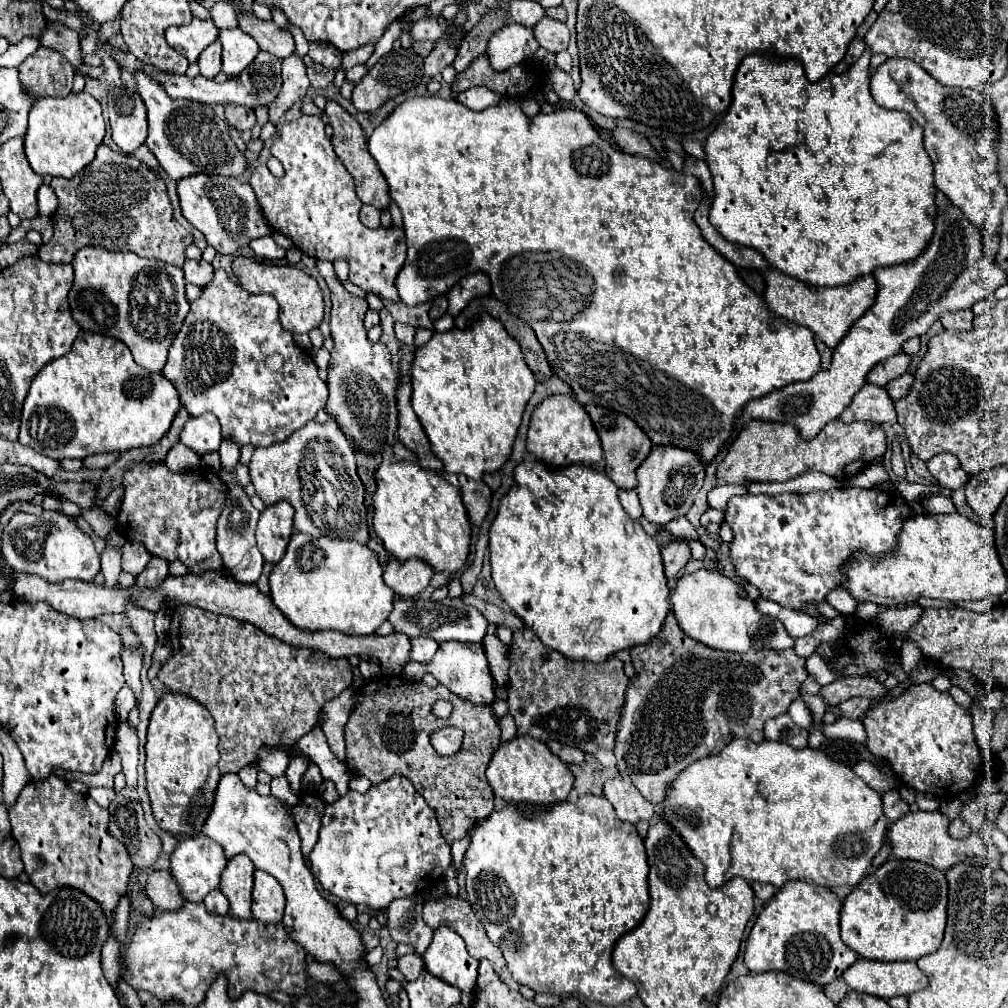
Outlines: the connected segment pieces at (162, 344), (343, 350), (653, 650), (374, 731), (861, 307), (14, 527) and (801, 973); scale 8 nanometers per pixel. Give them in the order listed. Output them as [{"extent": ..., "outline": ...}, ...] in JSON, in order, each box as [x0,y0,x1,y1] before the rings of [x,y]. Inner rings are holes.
[{"extent":[68,246,188,372],"outline":[[[88,246],[76,252],[76,258],[72,262],[74,266],[74,284],[68,294],[70,310],[74,320],[80,324],[86,332],[100,332],[104,336],[112,336],[120,342],[124,342],[136,364],[146,368],[148,372],[162,372],[164,360],[168,356],[168,348],[172,344],[172,336],[180,330],[180,324],[184,322],[184,316],[188,314],[188,300],[184,296],[184,274],[182,268],[156,262],[150,258],[142,258],[134,252],[114,252],[104,250],[100,246]]]},{"extent":[318,260,400,456],"outline":[[[320,260],[318,272],[324,276],[330,288],[330,332],[334,340],[334,348],[330,352],[328,364],[328,402],[326,412],[334,418],[340,432],[350,438],[350,442],[364,454],[376,456],[382,452],[382,446],[392,446],[396,442],[398,430],[398,406],[396,406],[396,390],[400,386],[400,370],[392,364],[392,354],[380,342],[370,342],[368,332],[362,324],[364,312],[368,304],[364,298],[352,296],[342,282],[338,280],[332,262]]]},{"extent":[614,612,808,804],"outline":[[[672,612],[668,614],[668,618],[666,618],[662,630],[660,630],[646,646],[636,646],[636,648],[632,648],[632,656],[638,656],[638,658],[640,658],[640,664],[642,664],[642,666],[638,666],[636,678],[632,680],[632,684],[636,686],[638,694],[644,698],[644,706],[638,708],[636,718],[634,718],[634,714],[632,714],[632,718],[622,716],[620,726],[618,726],[618,734],[616,734],[614,756],[616,756],[616,760],[618,760],[618,770],[620,770],[620,774],[622,774],[622,776],[628,776],[628,778],[632,780],[632,784],[640,790],[640,794],[642,794],[646,800],[650,800],[652,804],[660,804],[660,800],[664,798],[664,792],[666,792],[666,788],[670,786],[670,782],[672,782],[686,766],[690,766],[692,762],[696,762],[696,760],[700,760],[700,758],[704,758],[704,756],[710,754],[710,750],[708,750],[708,746],[706,746],[706,734],[708,734],[708,722],[710,722],[710,718],[712,718],[712,722],[716,722],[716,718],[724,718],[724,736],[720,736],[720,738],[726,738],[726,734],[728,734],[728,742],[730,742],[732,738],[738,738],[738,736],[748,736],[748,738],[754,740],[754,742],[762,742],[762,740],[764,740],[764,722],[766,722],[768,718],[776,718],[776,716],[780,716],[780,714],[786,714],[790,702],[796,700],[796,696],[800,694],[800,684],[808,678],[808,672],[806,672],[806,668],[804,668],[804,662],[806,662],[806,660],[800,658],[800,656],[796,656],[794,650],[784,650],[784,652],[776,652],[776,650],[750,650],[750,652],[746,652],[746,654],[734,654],[734,652],[712,650],[712,648],[704,646],[702,642],[692,640],[690,636],[686,636],[686,634],[680,630],[680,626],[678,626],[678,622],[676,622],[676,618],[674,618]]]},{"extent":[344,676,500,844],"outline":[[[380,676],[364,684],[362,690],[356,694],[354,710],[344,726],[344,740],[346,740],[348,770],[356,776],[370,778],[372,784],[380,784],[384,780],[390,780],[392,776],[408,778],[414,784],[414,788],[424,796],[428,806],[436,812],[436,818],[442,828],[442,836],[448,844],[464,838],[474,828],[474,824],[478,824],[480,820],[488,818],[494,812],[494,794],[484,772],[492,754],[496,752],[500,744],[500,728],[498,728],[498,718],[494,716],[492,708],[486,704],[464,702],[460,696],[452,694],[442,684],[438,684],[436,688],[428,688],[424,682],[406,682],[402,676]],[[440,698],[452,702],[454,706],[450,718],[446,720],[440,720],[430,712],[432,704]],[[444,726],[456,726],[464,730],[464,744],[462,744],[462,750],[456,752],[456,756],[442,758],[428,740],[428,736],[434,730],[444,728]]]},{"extent":[764,268,878,346],"outline":[[[770,268],[764,274],[764,280],[766,280],[764,300],[770,306],[770,310],[776,312],[784,320],[790,320],[794,324],[810,328],[826,346],[836,346],[844,338],[848,328],[874,304],[876,290],[878,290],[872,274],[860,276],[850,284],[834,286],[834,288],[810,286],[802,280],[796,280],[792,276],[782,274],[776,268]]]},{"extent":[2,510,100,582],"outline":[[[44,510],[42,516],[16,514],[2,534],[2,556],[12,570],[38,574],[48,582],[60,582],[66,578],[94,580],[100,572],[100,556],[94,550],[92,538],[76,526],[74,518],[54,510]]]},{"extent":[744,880,858,986],"outline":[[[790,880],[760,912],[748,936],[744,954],[746,968],[750,972],[780,970],[818,986],[836,980],[850,964],[858,960],[858,954],[840,938],[840,908],[842,902],[830,888]]]}]

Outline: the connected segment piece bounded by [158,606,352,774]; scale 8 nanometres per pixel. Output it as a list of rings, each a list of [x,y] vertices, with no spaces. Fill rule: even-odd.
[[[180,606],[172,612],[172,626],[168,636],[174,638],[174,654],[158,672],[158,678],[176,694],[184,694],[200,702],[214,718],[216,732],[220,736],[220,762],[222,774],[240,772],[246,764],[256,760],[260,746],[278,746],[292,754],[296,740],[310,732],[316,724],[316,716],[324,702],[336,698],[352,684],[352,668],[346,658],[330,658],[324,652],[296,648],[282,640],[268,636],[264,630],[236,622],[228,616],[216,616],[192,606]],[[202,614],[208,616],[208,628],[202,630]]]

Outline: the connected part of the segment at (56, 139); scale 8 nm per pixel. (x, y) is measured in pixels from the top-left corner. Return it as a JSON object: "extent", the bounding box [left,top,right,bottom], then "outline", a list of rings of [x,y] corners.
{"extent":[24,92,104,178],"outline":[[[70,92],[64,98],[44,98],[38,100],[32,108],[30,108],[30,116],[28,116],[28,132],[24,136],[24,150],[28,156],[28,162],[32,166],[32,170],[40,176],[64,176],[64,178],[72,178],[76,176],[76,172],[80,172],[84,166],[88,166],[94,160],[94,152],[96,148],[102,144],[104,138],[104,120],[102,120],[102,108],[100,102],[96,98],[92,98],[86,92]]]}

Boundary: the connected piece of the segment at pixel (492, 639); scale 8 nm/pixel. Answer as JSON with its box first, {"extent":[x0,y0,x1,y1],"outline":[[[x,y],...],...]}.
{"extent":[484,636,510,688],"outline":[[[486,636],[484,638],[484,650],[486,650],[490,672],[496,680],[496,684],[500,688],[504,688],[508,682],[508,666],[510,666],[506,646],[500,640],[496,640],[496,636]]]}

